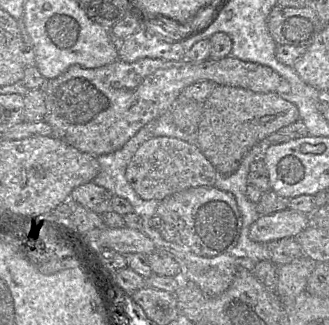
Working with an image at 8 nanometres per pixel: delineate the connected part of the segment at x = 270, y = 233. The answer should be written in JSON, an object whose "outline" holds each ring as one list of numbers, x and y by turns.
{"outline":[[288,208,270,215,260,215,250,227,249,238,262,244,295,238,311,224,311,215]]}

